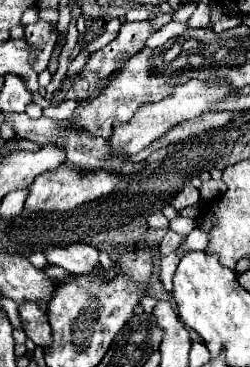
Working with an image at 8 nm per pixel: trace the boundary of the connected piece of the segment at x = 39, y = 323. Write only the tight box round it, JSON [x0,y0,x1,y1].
[20,302,52,350]

